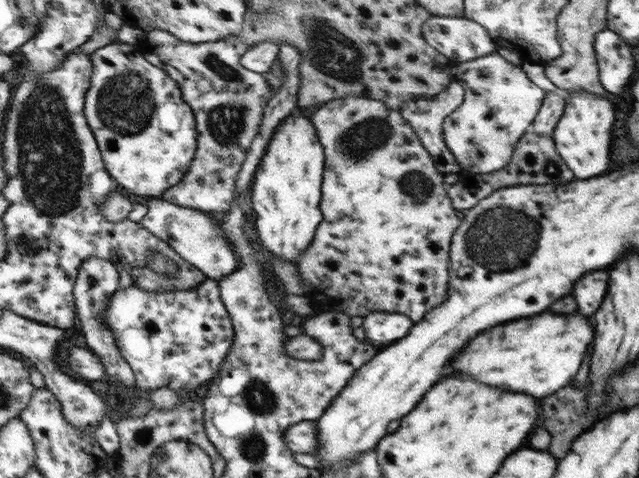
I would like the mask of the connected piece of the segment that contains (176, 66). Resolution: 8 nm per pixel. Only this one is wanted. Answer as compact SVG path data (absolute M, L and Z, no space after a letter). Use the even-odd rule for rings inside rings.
M152 30L147 35L146 42L140 47L143 54L158 67L164 68L168 73L180 82L185 97L195 109L199 124L199 150L190 173L184 181L168 190L163 198L182 207L194 207L206 212L214 212L220 215L227 214L233 206L238 193L238 182L244 164L250 155L252 144L262 131L265 107L274 95L273 86L265 74L248 69L243 64L243 55L248 53L252 45L248 45L245 39L231 36L220 41L208 43L188 43L171 31ZM202 78L211 81L212 88L209 91L199 92L197 81Z

